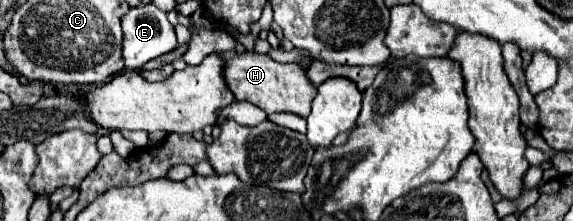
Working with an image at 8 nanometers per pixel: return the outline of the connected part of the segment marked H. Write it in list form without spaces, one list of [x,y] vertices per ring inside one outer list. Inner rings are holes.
[[[225,52],[221,56],[225,56],[225,80],[235,94],[235,100],[247,100],[267,114],[291,112],[303,118],[309,116],[317,88],[309,82],[305,68],[301,68],[299,64],[279,64],[267,54],[257,52],[245,52],[241,56],[235,52]]]

